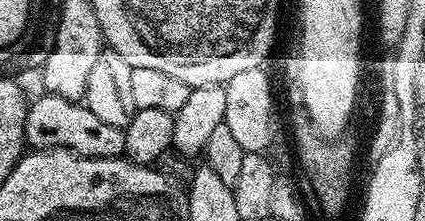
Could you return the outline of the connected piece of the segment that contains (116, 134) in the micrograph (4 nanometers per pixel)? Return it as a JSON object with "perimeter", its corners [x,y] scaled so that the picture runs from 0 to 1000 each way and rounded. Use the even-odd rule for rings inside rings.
{"perimeter":[[[92,421],[92,443],[68,466],[61,507],[61,661],[82,679],[165,679],[200,715],[285,715],[296,692],[296,597],[289,575],[273,561],[254,561],[233,543],[212,493],[193,462],[172,462],[151,434],[129,425]]]}

